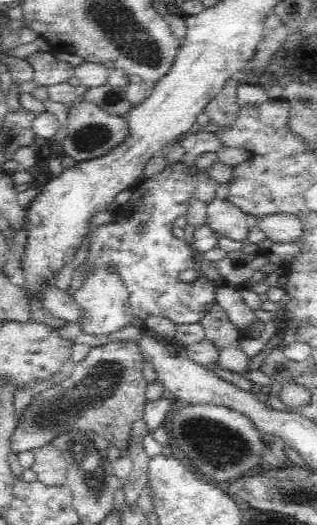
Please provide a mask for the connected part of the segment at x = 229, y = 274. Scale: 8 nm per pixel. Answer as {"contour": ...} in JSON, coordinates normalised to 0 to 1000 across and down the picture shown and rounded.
{"contour":[[[836,455],[817,465],[767,469],[754,478],[719,482],[716,490],[688,497],[688,516],[703,541],[735,550],[789,545],[798,524],[823,516],[836,505],[893,507],[950,478],[937,459],[921,463],[864,463]]]}

